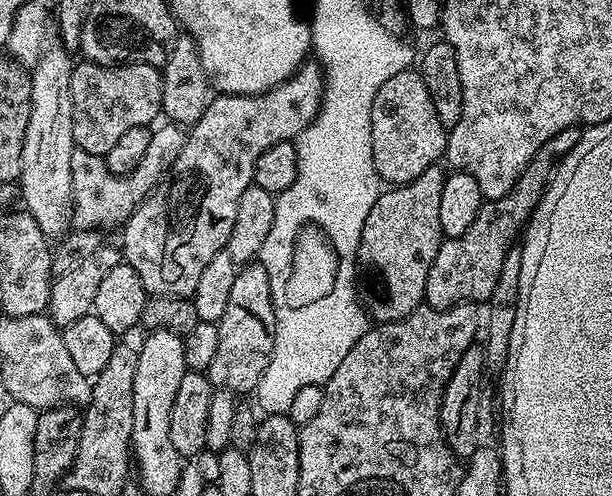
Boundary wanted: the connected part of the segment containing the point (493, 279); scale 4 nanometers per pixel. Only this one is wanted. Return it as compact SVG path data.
M570 127L549 137L549 141L545 141L545 145L537 149L521 177L517 177L513 189L509 189L509 193L486 200L473 225L469 225L469 229L465 229L461 237L444 238L443 244L437 249L437 257L433 257L433 265L425 281L423 298L426 306L446 311L459 303L478 305L486 301L497 285L497 277L501 277L505 253L520 238L531 214L537 210L544 193L551 186L557 160L574 149L582 136L583 131L579 127Z

